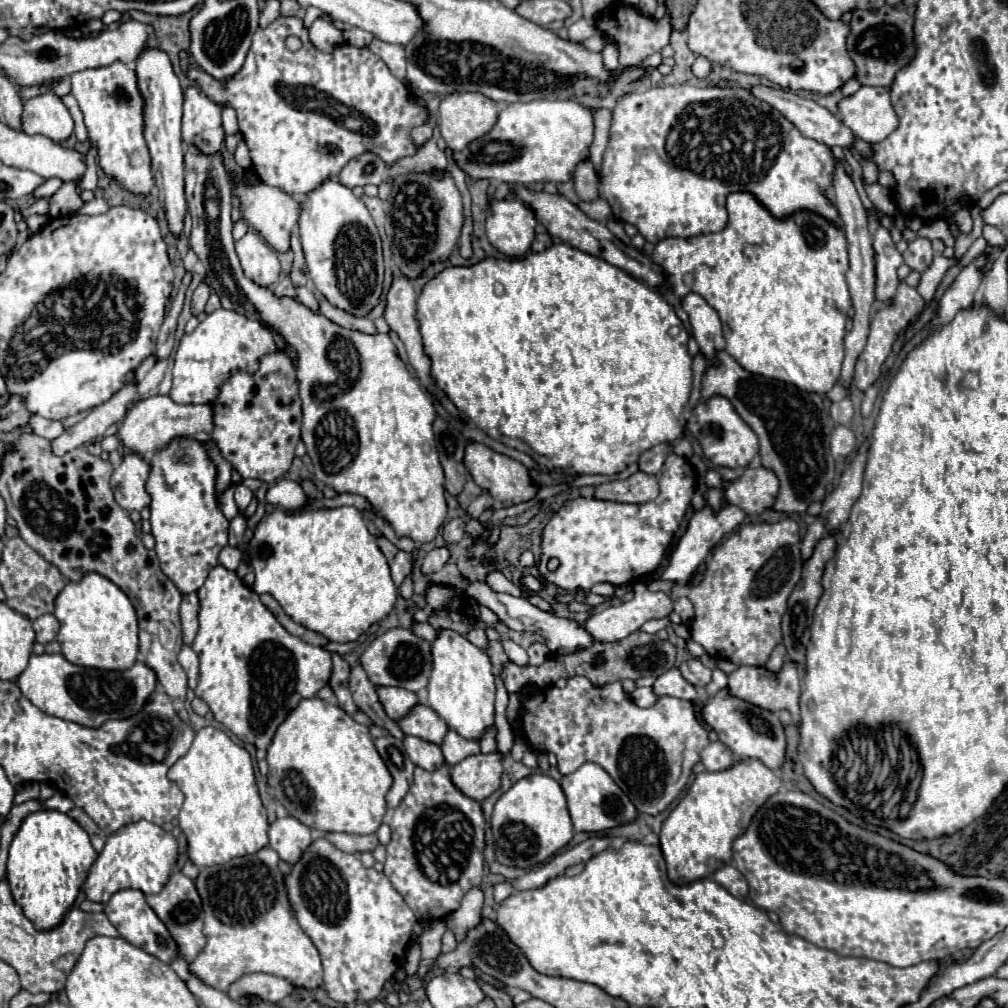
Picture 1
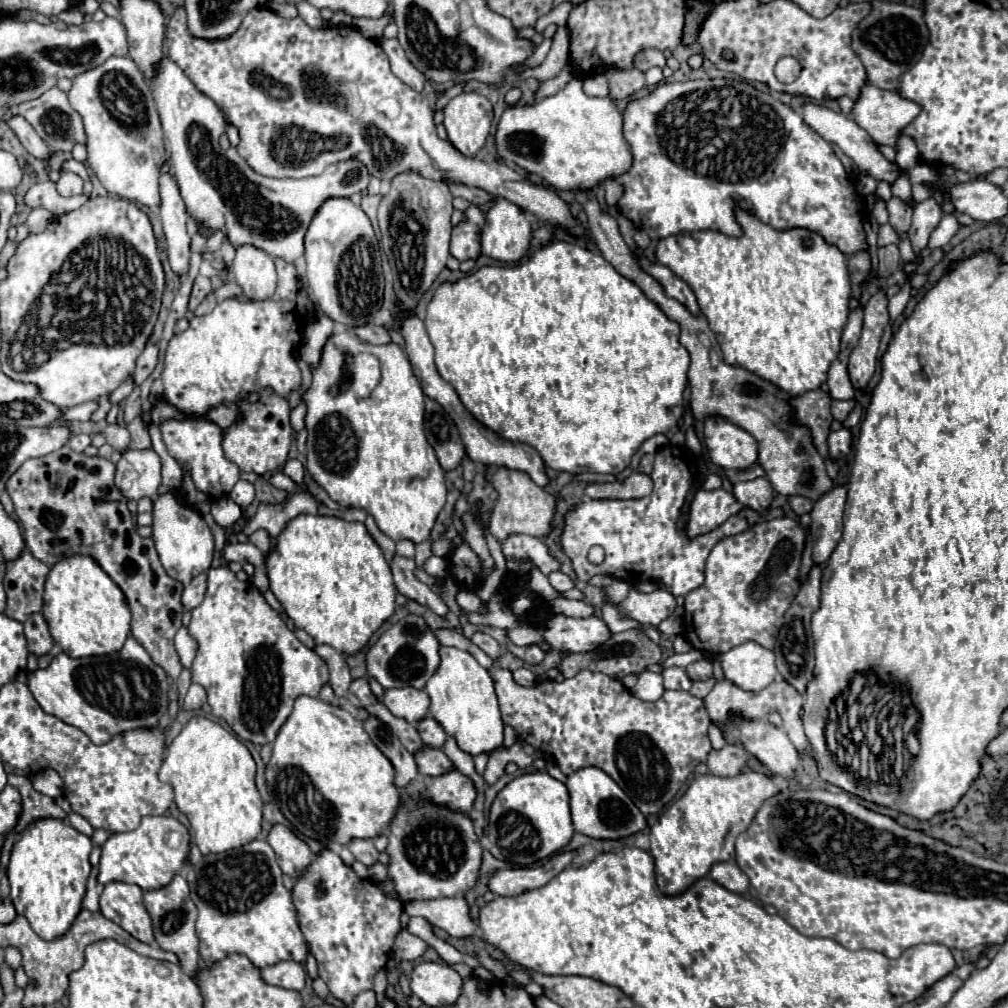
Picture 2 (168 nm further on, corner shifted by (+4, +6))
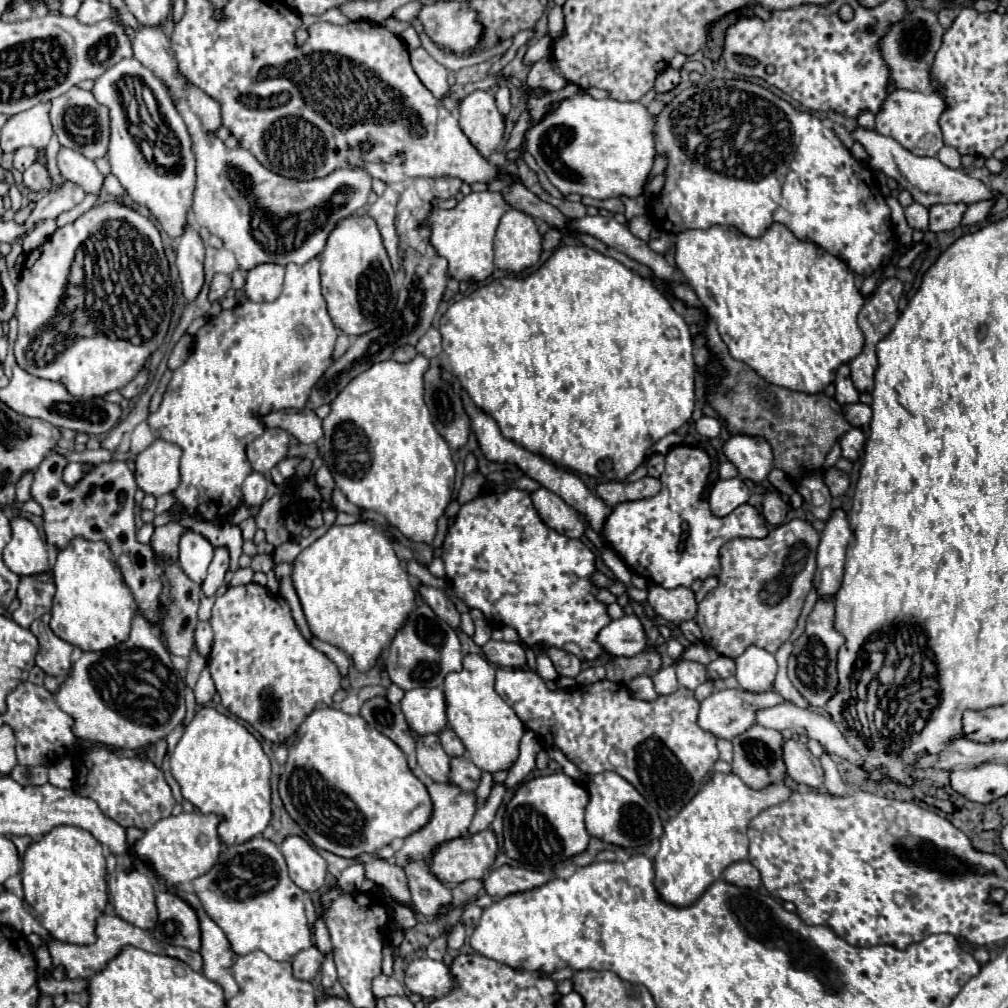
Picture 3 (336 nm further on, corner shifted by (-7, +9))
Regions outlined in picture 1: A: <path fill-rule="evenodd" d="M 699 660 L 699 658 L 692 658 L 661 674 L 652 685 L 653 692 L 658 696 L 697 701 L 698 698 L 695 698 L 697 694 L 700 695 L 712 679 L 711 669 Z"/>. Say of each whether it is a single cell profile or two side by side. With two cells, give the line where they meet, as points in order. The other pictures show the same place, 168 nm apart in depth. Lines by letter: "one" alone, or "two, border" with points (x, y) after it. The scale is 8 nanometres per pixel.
A: two, border (678, 666), (680, 673), (700, 691)

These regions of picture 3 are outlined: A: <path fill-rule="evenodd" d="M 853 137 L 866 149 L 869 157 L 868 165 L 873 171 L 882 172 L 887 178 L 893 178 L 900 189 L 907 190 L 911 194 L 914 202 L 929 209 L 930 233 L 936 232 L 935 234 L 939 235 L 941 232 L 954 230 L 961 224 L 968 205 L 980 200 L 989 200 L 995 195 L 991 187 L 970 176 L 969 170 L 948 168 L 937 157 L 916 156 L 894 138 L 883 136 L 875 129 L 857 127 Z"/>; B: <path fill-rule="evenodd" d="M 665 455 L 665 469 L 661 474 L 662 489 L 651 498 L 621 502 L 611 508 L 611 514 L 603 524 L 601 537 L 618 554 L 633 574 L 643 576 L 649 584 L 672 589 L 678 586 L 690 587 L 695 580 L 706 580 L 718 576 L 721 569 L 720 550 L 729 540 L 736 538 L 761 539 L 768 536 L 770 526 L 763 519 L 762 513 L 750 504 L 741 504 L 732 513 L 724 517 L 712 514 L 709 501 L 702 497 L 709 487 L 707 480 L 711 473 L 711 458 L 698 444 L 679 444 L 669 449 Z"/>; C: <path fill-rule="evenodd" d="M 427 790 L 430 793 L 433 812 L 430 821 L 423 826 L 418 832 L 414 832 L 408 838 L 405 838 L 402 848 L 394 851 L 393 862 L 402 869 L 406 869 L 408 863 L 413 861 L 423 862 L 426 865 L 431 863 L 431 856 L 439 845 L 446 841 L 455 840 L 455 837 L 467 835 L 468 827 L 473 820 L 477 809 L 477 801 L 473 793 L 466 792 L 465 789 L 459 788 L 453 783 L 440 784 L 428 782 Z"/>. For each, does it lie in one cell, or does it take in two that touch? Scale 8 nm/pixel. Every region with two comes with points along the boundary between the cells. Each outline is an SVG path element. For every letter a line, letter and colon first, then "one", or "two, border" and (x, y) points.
A: two, border (967, 205), (962, 201), (937, 203), (929, 209)
B: one
C: one

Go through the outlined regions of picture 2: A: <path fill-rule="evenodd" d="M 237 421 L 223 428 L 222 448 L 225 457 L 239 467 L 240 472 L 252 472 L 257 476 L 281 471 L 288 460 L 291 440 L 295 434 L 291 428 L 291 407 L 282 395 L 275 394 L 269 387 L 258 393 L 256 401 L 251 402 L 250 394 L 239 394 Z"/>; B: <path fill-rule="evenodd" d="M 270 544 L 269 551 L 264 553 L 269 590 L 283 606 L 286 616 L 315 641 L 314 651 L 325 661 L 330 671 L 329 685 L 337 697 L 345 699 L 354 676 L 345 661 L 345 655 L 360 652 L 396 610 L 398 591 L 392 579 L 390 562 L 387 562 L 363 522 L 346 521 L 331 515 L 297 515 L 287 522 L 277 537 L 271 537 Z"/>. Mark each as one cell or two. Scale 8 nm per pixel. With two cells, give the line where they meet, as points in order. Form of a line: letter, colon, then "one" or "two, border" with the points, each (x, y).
A: one
B: two, border (316, 645), (321, 643), (328, 644), (344, 655)

